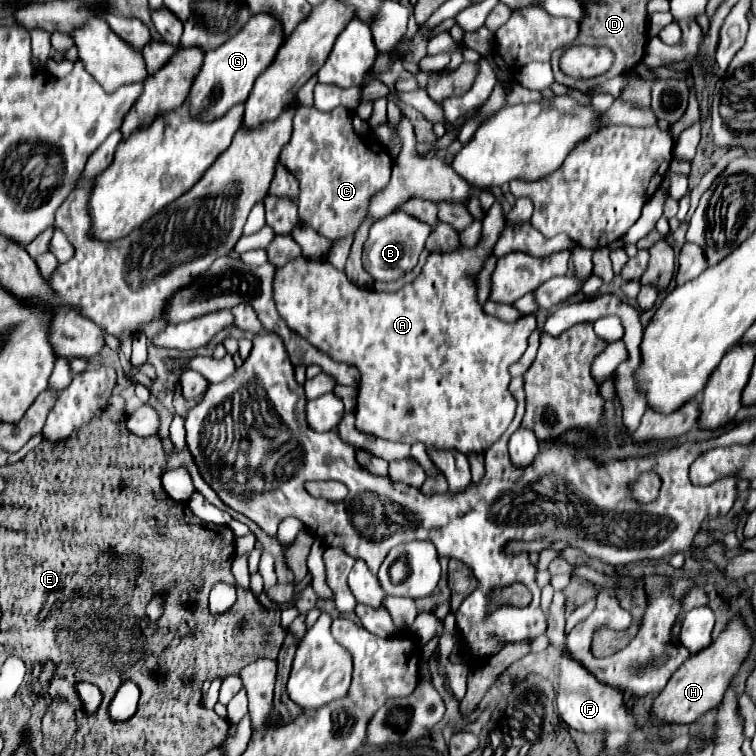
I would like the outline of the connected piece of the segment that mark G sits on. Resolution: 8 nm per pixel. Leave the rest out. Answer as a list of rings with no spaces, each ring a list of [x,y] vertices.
[[[258,13],[244,25],[244,29],[236,37],[228,39],[218,49],[206,51],[202,71],[196,77],[186,99],[190,103],[192,115],[200,121],[214,121],[234,105],[244,103],[254,87],[256,77],[274,61],[282,41],[284,29],[280,21],[276,21],[276,17],[270,17],[268,13]]]

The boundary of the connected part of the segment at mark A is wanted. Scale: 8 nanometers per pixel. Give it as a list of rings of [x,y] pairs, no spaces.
[[[494,203],[490,207],[490,211],[486,213],[484,221],[482,221],[480,245],[476,245],[472,249],[460,247],[460,253],[430,253],[430,257],[426,259],[426,265],[422,267],[420,275],[410,285],[404,285],[402,289],[398,289],[394,293],[378,293],[374,289],[356,287],[354,283],[350,283],[346,279],[346,275],[342,271],[334,269],[328,261],[314,261],[314,259],[298,257],[298,259],[286,263],[284,267],[276,269],[272,295],[274,295],[276,311],[280,313],[280,317],[284,317],[286,325],[294,333],[300,333],[300,337],[304,337],[308,343],[316,345],[316,349],[320,349],[322,353],[328,353],[334,361],[342,361],[342,363],[352,365],[352,367],[356,367],[360,371],[358,403],[356,403],[356,411],[354,411],[354,415],[356,415],[356,429],[360,429],[362,433],[386,439],[386,441],[404,441],[408,445],[414,445],[416,441],[420,441],[420,443],[424,443],[426,449],[428,447],[444,449],[444,451],[456,449],[456,451],[460,451],[464,455],[468,455],[468,453],[484,453],[508,429],[508,425],[514,419],[514,411],[516,411],[516,399],[508,391],[508,385],[510,385],[510,379],[512,379],[510,373],[508,373],[508,367],[512,363],[516,363],[522,357],[522,353],[526,351],[526,341],[528,341],[528,335],[536,329],[536,319],[534,319],[534,315],[524,315],[522,319],[518,319],[514,323],[504,323],[504,321],[484,313],[482,305],[476,301],[476,285],[472,285],[472,273],[476,273],[476,269],[480,269],[480,265],[484,265],[484,257],[492,255],[492,249],[494,249],[496,241],[500,239],[502,229],[504,229],[502,207],[500,207],[500,203]]]

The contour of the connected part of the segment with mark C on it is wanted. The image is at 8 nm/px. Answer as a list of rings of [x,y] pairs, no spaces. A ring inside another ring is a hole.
[[[298,107],[294,133],[280,153],[280,163],[300,183],[300,221],[328,239],[338,239],[358,229],[370,197],[388,185],[392,173],[392,157],[386,155],[376,137],[372,139],[370,131],[356,131],[354,113],[344,107],[328,113],[314,107]]]

